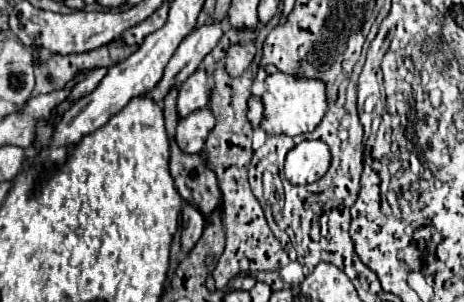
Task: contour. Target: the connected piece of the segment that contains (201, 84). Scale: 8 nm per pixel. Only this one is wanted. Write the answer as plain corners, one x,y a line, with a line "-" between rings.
199,68
195,70
195,74
187,78
187,82
183,82
179,90
179,100
177,100
179,116
185,118
187,114
207,106
209,98
211,98
211,90
207,88
207,72
205,68

